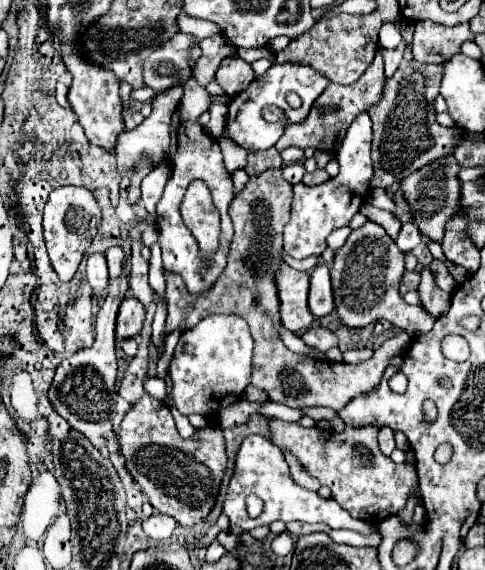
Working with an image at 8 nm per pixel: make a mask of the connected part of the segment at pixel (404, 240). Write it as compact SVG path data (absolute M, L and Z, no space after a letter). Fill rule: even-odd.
M414 222L402 224L402 230L400 230L398 238L396 238L398 248L404 250L404 252L410 252L410 250L414 250L420 242L422 242L422 234L420 234L418 226L416 226Z

